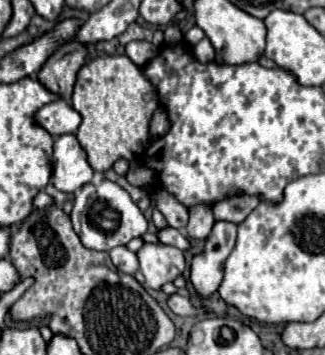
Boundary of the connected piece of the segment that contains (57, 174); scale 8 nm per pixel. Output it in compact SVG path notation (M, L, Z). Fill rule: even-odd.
M59 135L53 145L53 185L59 191L73 193L89 183L91 177L93 169L79 139L75 135Z

